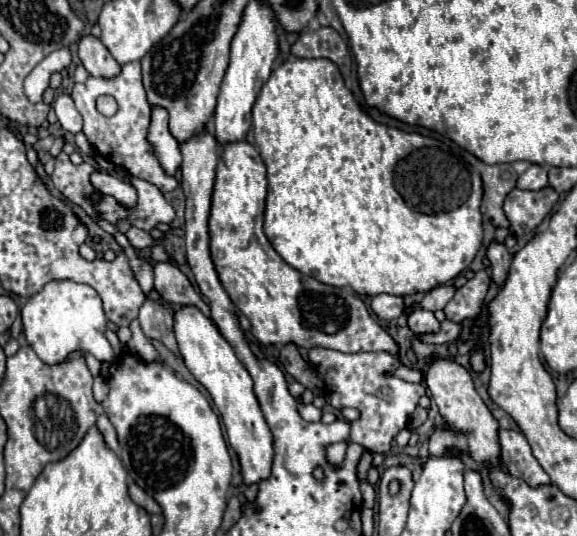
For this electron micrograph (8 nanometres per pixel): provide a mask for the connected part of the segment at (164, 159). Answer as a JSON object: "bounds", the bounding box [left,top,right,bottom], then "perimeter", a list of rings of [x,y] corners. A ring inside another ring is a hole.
{"bounds":[147,106,181,176],"perimeter":[[[151,106],[151,124],[147,130],[147,140],[163,172],[167,176],[175,176],[181,164],[181,152],[179,142],[169,132],[169,114],[161,106]]]}

